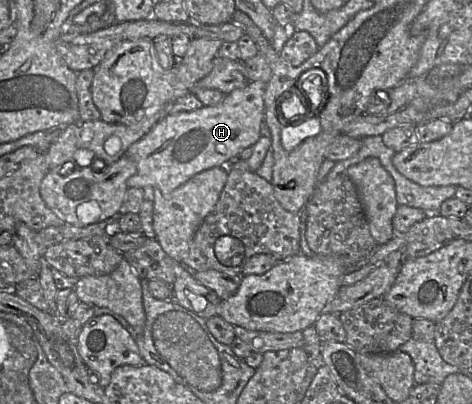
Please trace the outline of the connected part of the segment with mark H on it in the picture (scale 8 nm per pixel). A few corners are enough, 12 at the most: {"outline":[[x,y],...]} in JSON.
{"outline":[[267,83],[169,114],[125,153],[167,194],[260,137]]}

